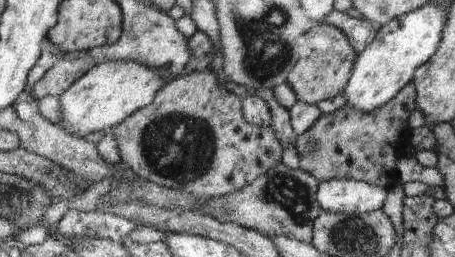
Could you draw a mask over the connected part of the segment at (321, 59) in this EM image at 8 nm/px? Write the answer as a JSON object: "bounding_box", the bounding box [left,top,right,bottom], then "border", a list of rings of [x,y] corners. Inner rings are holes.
{"bounding_box":[290,23,358,105],"border":[[[320,23],[302,34],[298,40],[299,58],[296,69],[290,74],[290,85],[296,90],[301,102],[318,105],[322,100],[333,99],[342,93],[351,81],[358,53],[339,27]]]}

